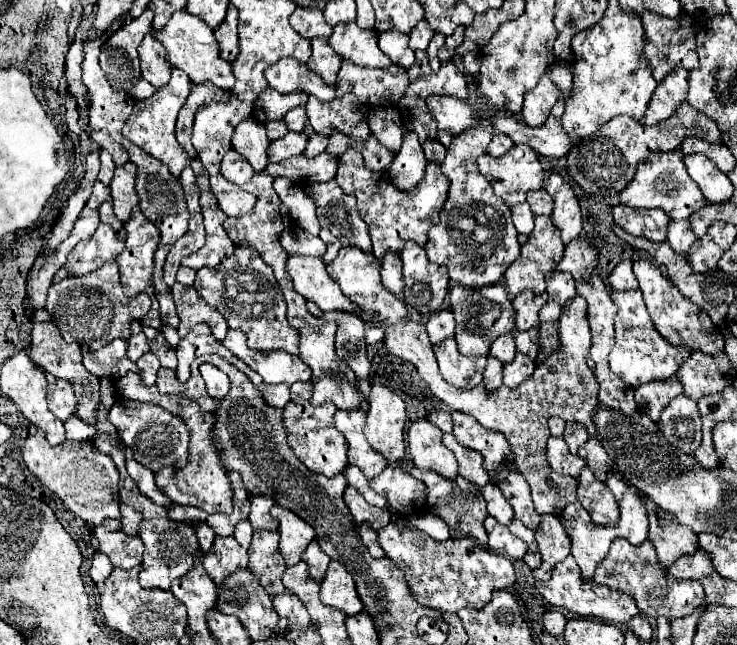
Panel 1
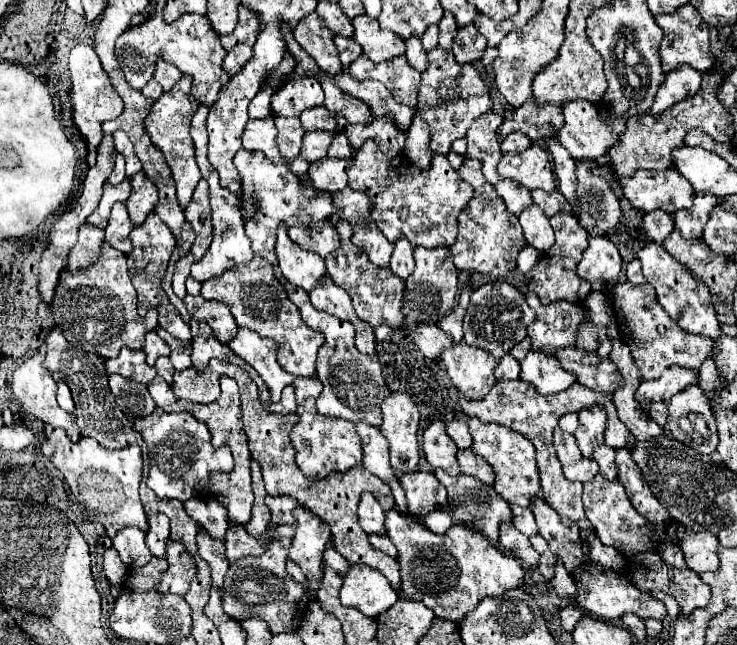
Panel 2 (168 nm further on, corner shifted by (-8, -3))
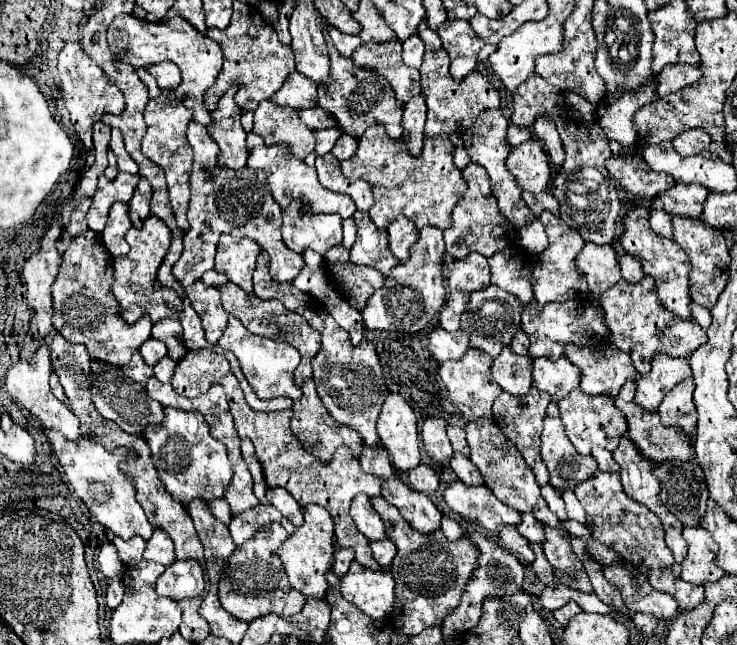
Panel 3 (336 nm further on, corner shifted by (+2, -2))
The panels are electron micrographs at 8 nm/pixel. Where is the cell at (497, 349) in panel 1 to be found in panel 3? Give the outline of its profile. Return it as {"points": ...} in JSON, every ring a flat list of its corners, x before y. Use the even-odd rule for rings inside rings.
{"points":[[518,330,516,332,516,336,512,338,512,342,510,342,510,348,512,348,512,352,514,354,520,354,520,356,524,356,524,354,528,354,528,336,522,332,522,330]]}

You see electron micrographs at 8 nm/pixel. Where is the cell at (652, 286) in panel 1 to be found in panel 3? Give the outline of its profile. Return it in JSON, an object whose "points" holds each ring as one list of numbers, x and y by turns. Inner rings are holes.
{"points":[[634,208,632,212,628,212,628,216,624,218,624,234,622,234,622,246,624,250,634,256,636,260,640,260,644,274,652,276,658,288,658,300,664,304,666,310,670,310,672,314,678,314,684,320,692,320,692,312,690,312,690,282,688,282,688,274,690,274,690,260,686,256,686,252,676,246,672,240,666,240,658,234,654,234,654,230,648,224,648,208]]}

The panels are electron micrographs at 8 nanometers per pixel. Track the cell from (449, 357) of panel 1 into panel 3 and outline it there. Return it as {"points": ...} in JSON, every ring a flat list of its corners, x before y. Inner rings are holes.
{"points":[[470,348,468,354,464,354,464,358,460,360,450,360,440,364,440,378,444,382,444,386,448,388,450,400,454,402,454,406,468,418,468,420,476,420,480,416,490,418,492,416,492,402,498,398,498,394,502,392,500,386,492,380,490,374,490,366,492,366,492,356,484,354,482,350,474,350]]}

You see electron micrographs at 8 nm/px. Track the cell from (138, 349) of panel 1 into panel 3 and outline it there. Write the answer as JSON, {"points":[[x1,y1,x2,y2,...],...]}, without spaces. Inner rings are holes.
{"points":[[150,338,148,342,144,342,144,346,140,346,140,354,142,354,142,358,144,358,144,362,148,364,148,366,154,366,160,358,164,358,166,356,166,346,164,346,164,342,160,342,160,340,154,340,154,338]]}

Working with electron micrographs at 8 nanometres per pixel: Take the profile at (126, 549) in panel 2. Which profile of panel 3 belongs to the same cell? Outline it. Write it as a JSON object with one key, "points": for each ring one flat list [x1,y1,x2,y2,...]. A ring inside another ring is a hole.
{"points":[[116,536,116,538,112,540,112,544,116,546,120,560,122,560,124,564,128,564,128,566,138,564,138,562,142,560,142,552,144,552,144,548,146,548,146,540,140,538,140,536,134,536,134,538,130,538,130,540,122,540,120,536]]}

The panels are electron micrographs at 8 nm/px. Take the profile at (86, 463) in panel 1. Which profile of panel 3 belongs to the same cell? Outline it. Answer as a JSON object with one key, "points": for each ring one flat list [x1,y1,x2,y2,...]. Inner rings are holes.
{"points":[[46,432,52,454,56,456,60,468,64,470,70,488,74,494,86,504,90,514,108,530,112,530,116,536,128,540,136,534,140,534,144,540,152,536,152,524,148,522,144,510,136,502,136,488,132,486,132,478,120,470,120,464,126,462,128,450,116,448,116,450,106,450,98,442,92,442,88,438,80,438,78,442,70,442,58,432]]}

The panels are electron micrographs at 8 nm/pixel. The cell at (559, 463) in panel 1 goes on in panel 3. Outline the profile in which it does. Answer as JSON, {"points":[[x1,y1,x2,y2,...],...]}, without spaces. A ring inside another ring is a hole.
{"points":[[546,418,542,430,542,460,550,472,554,488,570,488,588,480,596,472,592,456,580,456,564,432,560,418]]}

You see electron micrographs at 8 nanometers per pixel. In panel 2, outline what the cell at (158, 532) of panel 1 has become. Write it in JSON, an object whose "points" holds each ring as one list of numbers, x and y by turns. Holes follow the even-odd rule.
{"points":[[170,541,168,551,166,551,166,561,170,563,170,567,168,567,166,575,162,577,158,591,186,595,186,591,190,589,190,583,198,571,192,555,182,547,182,543]]}

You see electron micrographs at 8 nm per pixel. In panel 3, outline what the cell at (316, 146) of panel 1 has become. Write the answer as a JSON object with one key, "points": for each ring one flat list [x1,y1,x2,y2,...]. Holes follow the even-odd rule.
{"points":[[342,134,340,136,340,142,336,142,336,146,332,148,332,154,338,160,346,160,346,158,350,158,356,152,356,146,358,146,358,140,356,138,352,138,348,134]]}

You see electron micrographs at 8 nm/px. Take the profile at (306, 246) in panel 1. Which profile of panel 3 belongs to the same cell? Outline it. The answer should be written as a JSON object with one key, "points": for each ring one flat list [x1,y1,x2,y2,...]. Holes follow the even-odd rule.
{"points":[[292,202,284,210,284,222,282,222,282,238,284,244,290,246,294,252,304,252,304,250,314,250,318,254,326,254,332,246,342,242,342,218,338,214,300,214,300,204]]}

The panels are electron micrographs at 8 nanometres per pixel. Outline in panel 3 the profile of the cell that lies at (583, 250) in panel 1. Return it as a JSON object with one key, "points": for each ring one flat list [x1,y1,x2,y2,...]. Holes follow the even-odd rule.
{"points":[[586,242,582,252,576,256,576,266,584,274,588,288,594,294,606,292,622,278,616,254,610,244]]}

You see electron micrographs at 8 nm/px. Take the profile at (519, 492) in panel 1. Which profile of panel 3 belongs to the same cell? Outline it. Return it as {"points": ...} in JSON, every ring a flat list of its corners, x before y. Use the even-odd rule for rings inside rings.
{"points":[[562,520,560,526,550,528,544,526,544,554,548,558,548,562,552,564,552,568,556,570,556,576,562,584,574,588,574,590,582,590,582,592,592,592,588,574,584,572,582,562,576,558,576,554,572,554,572,544,570,544,570,534,566,532,566,522]]}

